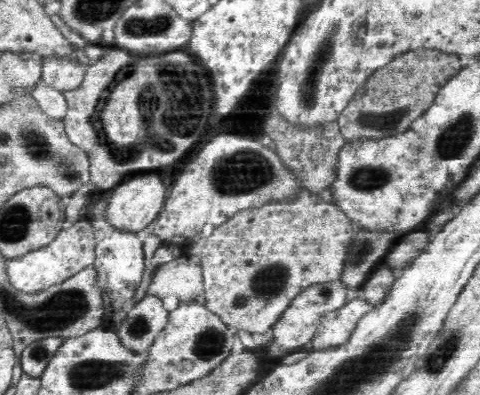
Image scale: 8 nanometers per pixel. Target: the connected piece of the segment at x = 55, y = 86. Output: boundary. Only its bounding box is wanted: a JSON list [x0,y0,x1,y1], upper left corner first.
[41,58,86,94]

